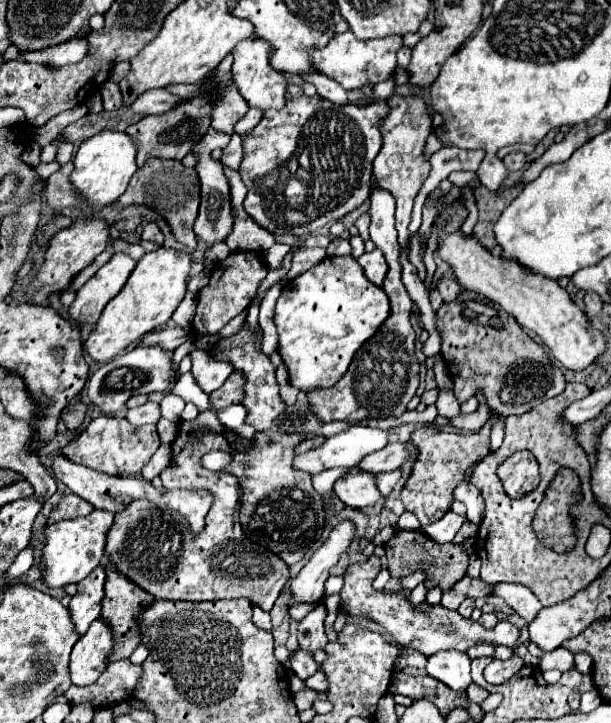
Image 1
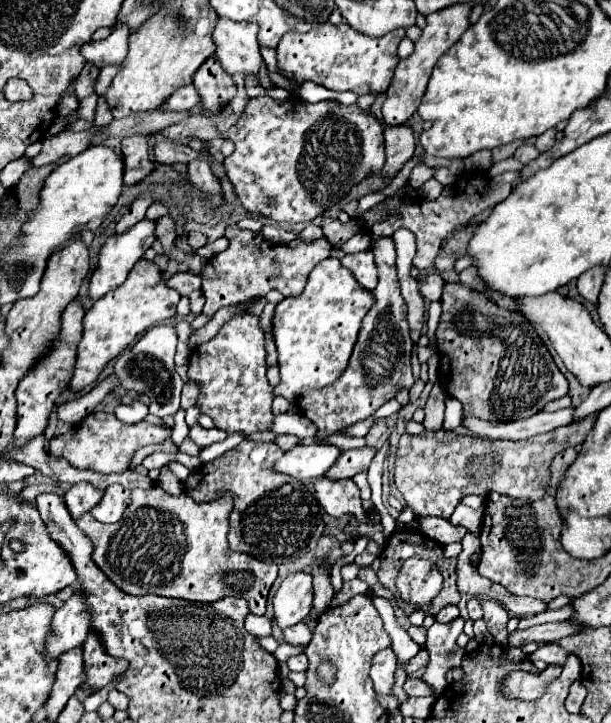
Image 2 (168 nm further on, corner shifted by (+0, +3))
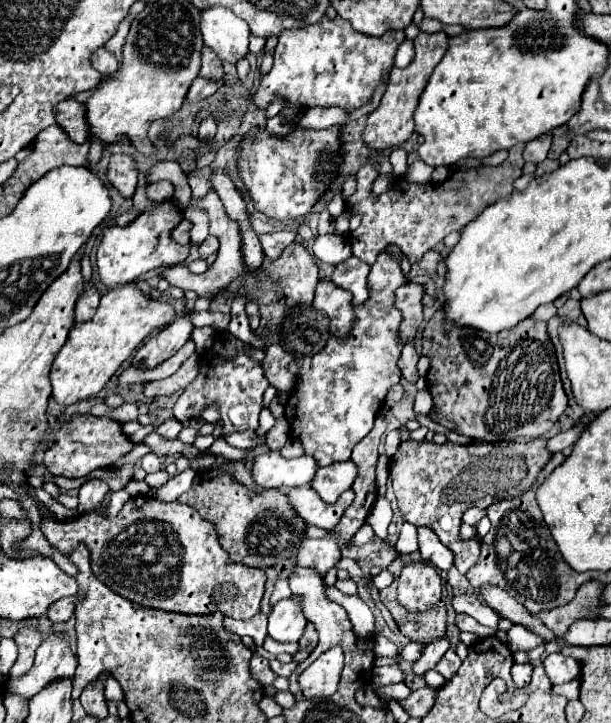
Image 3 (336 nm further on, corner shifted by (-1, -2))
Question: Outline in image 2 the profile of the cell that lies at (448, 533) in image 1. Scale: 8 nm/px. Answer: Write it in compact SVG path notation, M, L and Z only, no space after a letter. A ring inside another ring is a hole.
M459 504L451 516L451 524L455 526L465 526L469 532L473 534L479 534L479 528L481 528L481 518L483 518L483 508L479 510L473 510L465 504Z

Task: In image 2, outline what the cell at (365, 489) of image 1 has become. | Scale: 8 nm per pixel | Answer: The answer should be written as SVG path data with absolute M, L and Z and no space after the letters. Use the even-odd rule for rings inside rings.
M327 478L315 480L315 498L319 506L333 518L341 518L345 514L359 514L361 498L353 480L329 482Z

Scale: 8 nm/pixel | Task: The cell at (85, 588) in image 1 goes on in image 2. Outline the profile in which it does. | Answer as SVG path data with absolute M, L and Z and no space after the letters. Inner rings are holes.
M73 594L53 616L49 636L45 638L45 656L55 660L61 654L83 648L89 636L89 616L85 614L85 602L79 594Z

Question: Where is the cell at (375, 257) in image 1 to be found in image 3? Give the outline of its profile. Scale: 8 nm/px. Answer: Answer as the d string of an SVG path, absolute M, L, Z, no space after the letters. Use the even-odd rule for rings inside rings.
M350 257L336 265L332 273L332 281L354 295L354 303L364 303L368 299L366 291L366 275L370 273L370 265L362 263L358 257Z

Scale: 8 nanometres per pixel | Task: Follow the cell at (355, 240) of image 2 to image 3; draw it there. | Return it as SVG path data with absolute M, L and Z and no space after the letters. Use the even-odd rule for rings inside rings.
M320 235L312 245L312 253L330 265L338 265L352 255L350 241L340 235Z

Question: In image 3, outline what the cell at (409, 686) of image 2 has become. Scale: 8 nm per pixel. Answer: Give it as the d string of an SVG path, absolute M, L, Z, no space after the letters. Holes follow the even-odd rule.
M398 683L398 685L386 685L386 687L376 687L374 689L376 695L380 699L406 699L406 695L410 695L410 687L406 683Z

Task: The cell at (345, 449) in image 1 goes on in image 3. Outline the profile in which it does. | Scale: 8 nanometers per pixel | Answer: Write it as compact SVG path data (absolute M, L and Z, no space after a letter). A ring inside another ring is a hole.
M268 451L254 459L252 477L260 487L302 487L310 485L318 471L314 457L302 455L294 459L280 457L278 451Z

